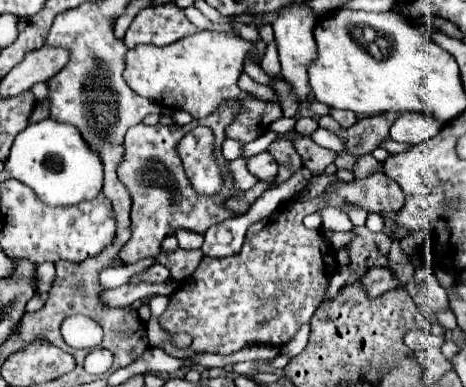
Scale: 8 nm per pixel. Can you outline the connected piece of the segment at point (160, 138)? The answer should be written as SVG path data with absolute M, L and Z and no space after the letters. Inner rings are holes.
M224 100L220 104L220 108L206 116L201 120L193 120L186 126L146 126L146 124L138 124L132 126L126 132L124 138L124 164L120 164L120 182L128 188L130 196L132 196L132 210L130 210L130 220L132 220L132 236L128 240L128 244L124 244L124 248L120 250L120 258L126 262L138 262L142 258L150 258L156 256L160 252L160 244L168 234L174 234L178 228L186 228L186 230L194 230L204 234L212 224L220 224L228 218L238 216L236 212L228 210L224 206L224 202L232 197L241 196L244 192L238 190L233 181L233 177L229 170L228 160L223 157L221 148L222 142L226 140L224 136L224 128L228 124L232 124L232 120L236 120L236 116L240 114L240 102L238 100ZM194 126L210 126L214 130L214 157L216 158L220 170L222 172L224 184L219 195L206 198L200 196L192 190L190 180L184 174L182 168L182 160L176 152L176 144L178 140L192 130Z

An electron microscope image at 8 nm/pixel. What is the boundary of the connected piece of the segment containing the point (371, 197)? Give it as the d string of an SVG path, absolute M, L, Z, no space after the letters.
M374 174L352 184L344 184L330 194L330 206L342 208L342 202L348 200L366 208L368 212L394 212L404 206L404 192L394 180L388 180L384 174Z

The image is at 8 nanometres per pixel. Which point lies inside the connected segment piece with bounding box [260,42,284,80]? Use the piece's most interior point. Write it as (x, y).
(270, 64)

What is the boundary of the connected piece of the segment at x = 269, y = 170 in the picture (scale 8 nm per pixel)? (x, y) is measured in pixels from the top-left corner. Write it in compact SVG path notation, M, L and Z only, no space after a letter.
M262 152L248 160L248 170L254 176L258 176L260 180L274 180L278 174L278 164L276 164L276 160L272 160L272 156L268 152Z

